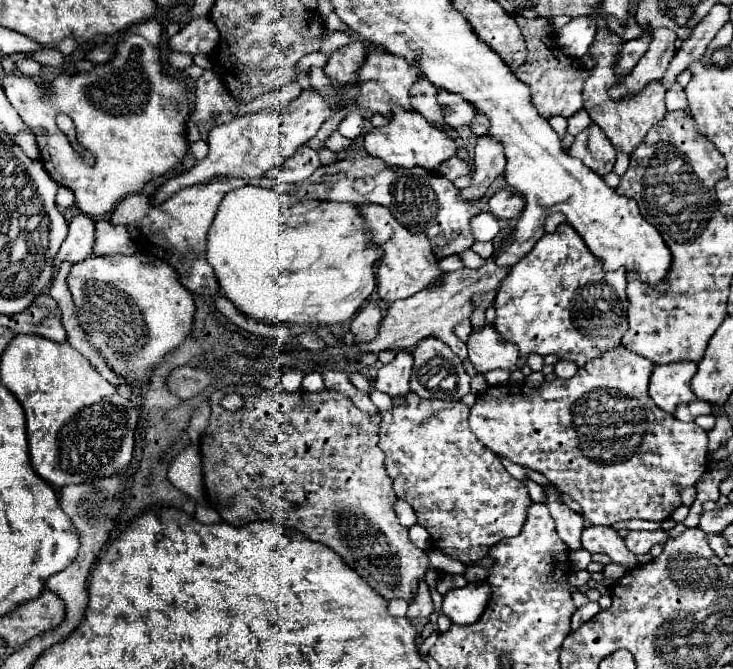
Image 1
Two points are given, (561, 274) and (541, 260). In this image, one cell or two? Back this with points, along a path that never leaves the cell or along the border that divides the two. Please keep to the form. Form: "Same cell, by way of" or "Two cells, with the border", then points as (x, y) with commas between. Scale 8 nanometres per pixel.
Same cell, by way of (544, 277)

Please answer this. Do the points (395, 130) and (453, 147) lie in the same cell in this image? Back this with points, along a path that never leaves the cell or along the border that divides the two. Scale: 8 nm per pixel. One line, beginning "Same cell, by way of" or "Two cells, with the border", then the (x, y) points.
Same cell, by way of (418, 145)

